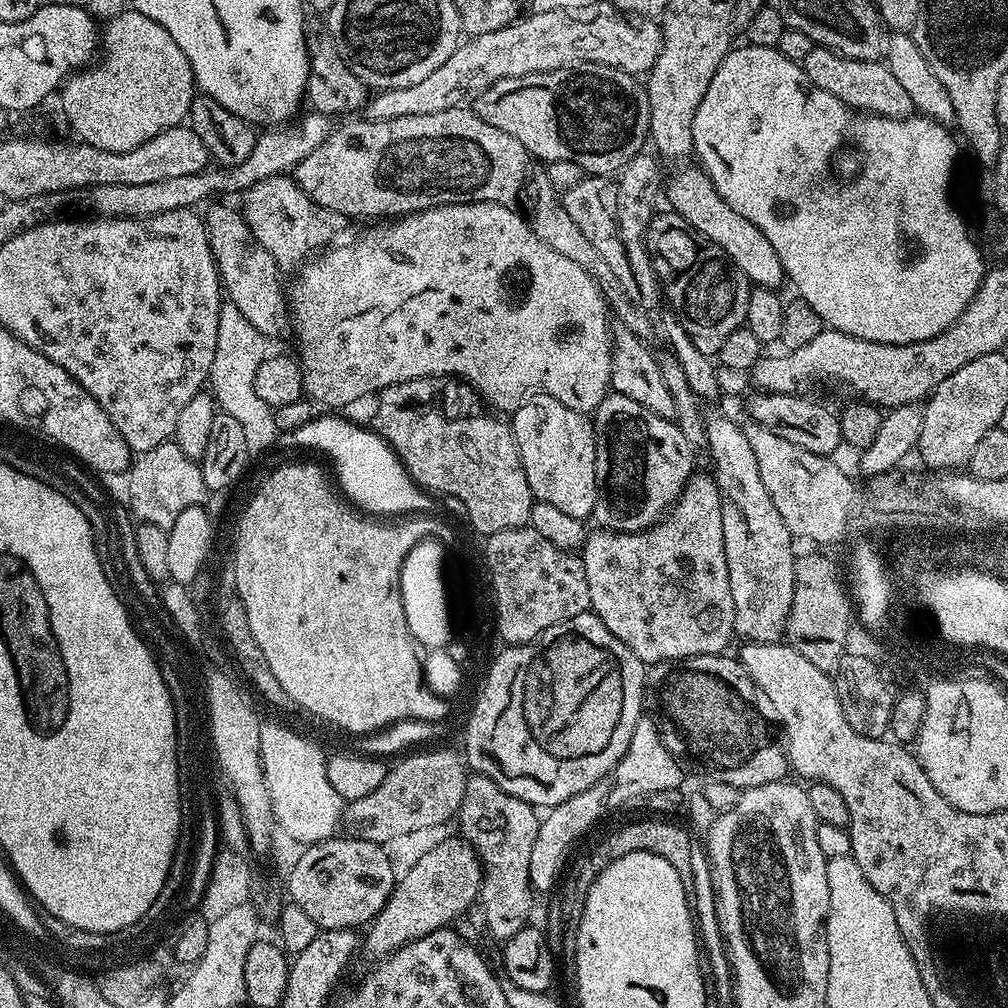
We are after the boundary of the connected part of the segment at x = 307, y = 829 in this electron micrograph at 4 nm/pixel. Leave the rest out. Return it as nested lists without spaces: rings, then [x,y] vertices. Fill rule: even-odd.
[[[279,730],[261,732],[260,749],[264,751],[260,764],[264,768],[279,831],[297,840],[300,846],[335,837],[342,824],[346,802],[338,790],[330,786],[330,778],[326,774],[328,761],[321,760],[320,755],[313,752],[303,740]]]

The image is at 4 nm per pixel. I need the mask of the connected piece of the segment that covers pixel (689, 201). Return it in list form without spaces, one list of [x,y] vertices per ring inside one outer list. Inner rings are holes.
[[[699,166],[684,168],[672,181],[667,181],[666,196],[671,211],[677,212],[683,220],[688,223],[689,228],[694,232],[699,232],[705,240],[714,242],[722,246],[722,250],[732,261],[732,267],[737,272],[741,272],[745,278],[753,285],[761,288],[779,289],[780,283],[785,283],[784,267],[774,250],[770,246],[770,238],[750,222],[750,218],[742,218],[738,210],[734,210],[718,194],[714,182],[704,173],[704,169]]]

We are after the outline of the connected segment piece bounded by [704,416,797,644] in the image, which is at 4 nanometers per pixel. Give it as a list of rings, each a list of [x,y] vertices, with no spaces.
[[[708,416],[704,420],[704,428],[708,439],[706,452],[707,455],[712,455],[710,472],[711,475],[716,477],[716,485],[720,491],[720,501],[722,502],[722,538],[726,546],[726,570],[730,570],[730,594],[734,594],[734,632],[739,639],[741,636],[741,641],[744,642],[774,644],[784,635],[784,627],[788,621],[790,606],[794,602],[794,578],[796,577],[797,558],[797,553],[792,552],[794,537],[792,531],[786,526],[786,522],[782,522],[782,514],[778,514],[778,509],[774,506],[774,498],[770,498],[770,494],[766,494],[766,486],[762,486],[762,474],[758,474],[758,462],[754,459],[754,450],[750,450],[750,446],[746,442],[743,427],[739,423],[736,425],[728,416]]]

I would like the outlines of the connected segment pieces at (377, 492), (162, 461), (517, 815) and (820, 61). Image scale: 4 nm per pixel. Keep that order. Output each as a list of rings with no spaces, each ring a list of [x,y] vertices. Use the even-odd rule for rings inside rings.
[[[324,414],[306,421],[297,429],[277,437],[279,447],[308,446],[324,452],[331,460],[338,482],[344,490],[343,495],[361,511],[374,516],[394,514],[404,516],[418,510],[420,514],[428,514],[435,500],[425,489],[422,489],[405,470],[404,464],[389,447],[379,433],[366,429],[344,419],[338,414]]]
[[[175,439],[154,446],[154,450],[139,453],[128,469],[126,479],[128,479],[127,511],[139,523],[150,526],[172,528],[174,518],[178,518],[182,510],[199,508],[205,503],[204,499],[209,499],[210,496],[199,463],[186,458],[186,454],[178,450]]]
[[[472,774],[465,779],[464,793],[458,813],[458,832],[470,847],[476,852],[483,868],[478,908],[484,911],[484,924],[488,932],[497,942],[509,940],[518,930],[526,926],[528,915],[532,912],[532,896],[534,889],[530,882],[530,854],[534,850],[534,838],[538,838],[541,817],[532,805],[522,802],[522,798],[514,798],[514,794],[506,794],[502,786],[498,786],[490,778],[479,774]]]
[[[813,46],[810,54],[806,54],[802,67],[804,73],[819,88],[834,94],[853,110],[859,110],[864,114],[889,116],[890,118],[900,118],[913,111],[910,94],[903,89],[902,82],[892,76],[892,71],[888,69],[887,63],[879,60],[846,58],[829,48]]]

